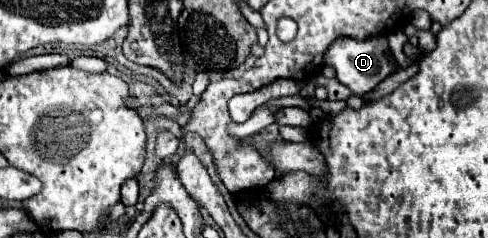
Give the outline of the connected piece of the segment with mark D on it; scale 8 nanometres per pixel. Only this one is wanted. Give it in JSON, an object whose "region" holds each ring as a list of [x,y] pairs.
{"region":[[[380,36],[380,38],[368,38],[368,40],[362,40],[362,42],[352,40],[352,38],[338,38],[326,50],[324,64],[332,66],[336,70],[336,78],[350,92],[366,94],[368,90],[376,88],[376,84],[382,82],[392,72],[392,66],[390,66],[390,62],[384,56],[388,50],[390,48],[388,48],[388,42],[386,42],[384,36]]]}

